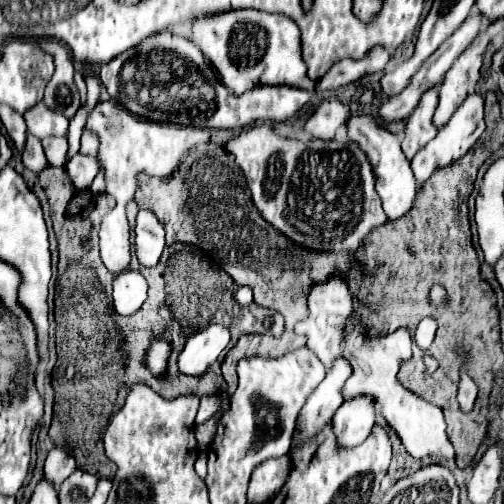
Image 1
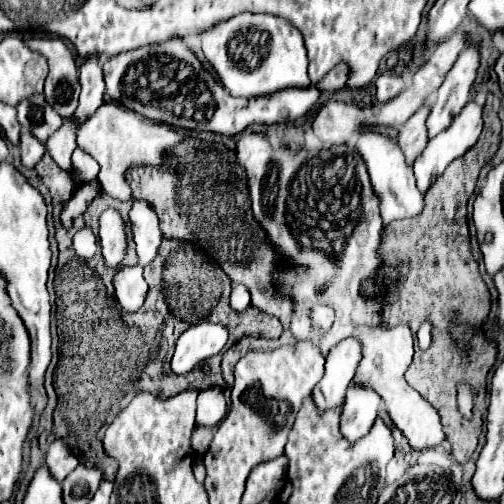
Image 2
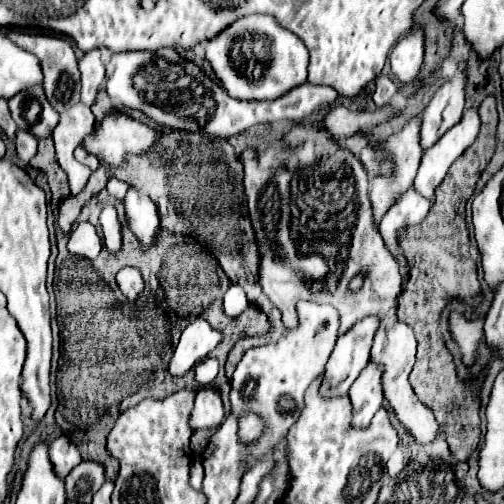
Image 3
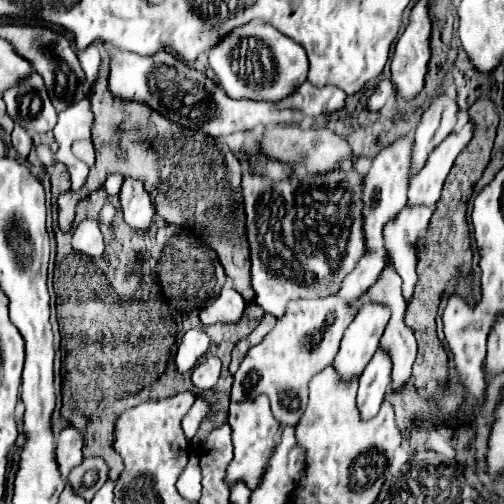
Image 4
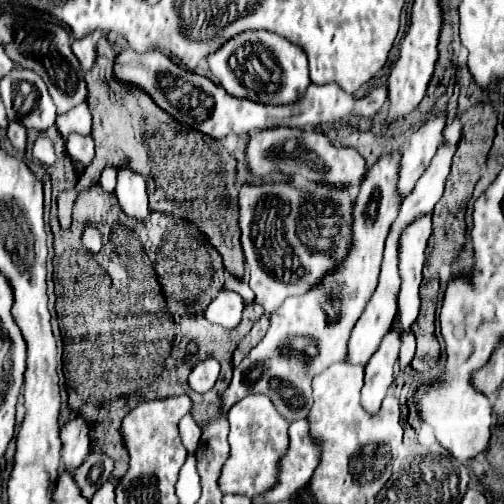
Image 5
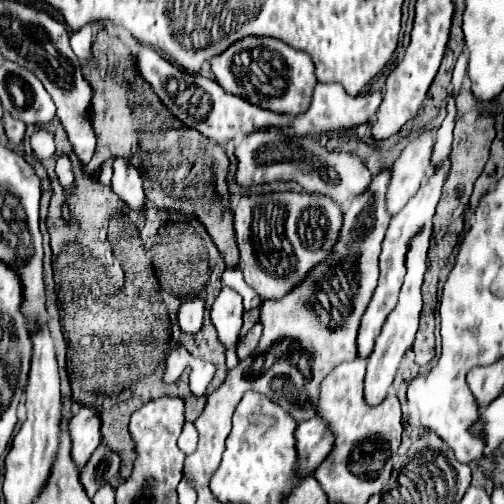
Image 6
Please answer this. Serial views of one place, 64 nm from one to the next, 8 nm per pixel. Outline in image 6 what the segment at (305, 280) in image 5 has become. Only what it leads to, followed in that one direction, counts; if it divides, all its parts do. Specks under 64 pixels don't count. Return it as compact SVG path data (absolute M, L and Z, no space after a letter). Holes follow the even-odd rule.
M270 192L270 194L242 196L236 208L234 228L246 284L260 294L262 302L280 300L280 296L286 296L288 292L292 292L292 288L296 288L296 284L302 284L302 280L308 278L308 272L312 272L314 264L320 264L320 260L328 258L328 252L332 252L336 244L336 236L340 236L340 224L342 224L340 206L322 194ZM261 201L266 202L266 208L255 208Z

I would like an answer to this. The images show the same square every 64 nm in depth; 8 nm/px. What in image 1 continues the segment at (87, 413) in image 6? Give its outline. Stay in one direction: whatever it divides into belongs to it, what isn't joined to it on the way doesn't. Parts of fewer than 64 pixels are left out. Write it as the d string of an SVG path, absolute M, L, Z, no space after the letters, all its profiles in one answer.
M52 448L48 452L44 476L50 484L54 484L58 488L74 470L76 470L76 460L70 454L66 454L62 448Z

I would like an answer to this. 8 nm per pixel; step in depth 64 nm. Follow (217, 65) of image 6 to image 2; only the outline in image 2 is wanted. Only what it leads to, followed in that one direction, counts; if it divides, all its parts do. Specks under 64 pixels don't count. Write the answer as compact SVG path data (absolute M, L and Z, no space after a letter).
M236 14L200 34L206 60L232 96L262 96L282 88L312 86L306 66L306 48L300 30L274 14Z

